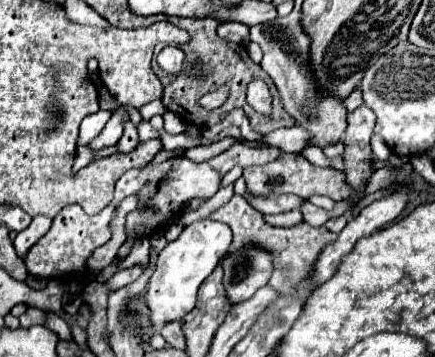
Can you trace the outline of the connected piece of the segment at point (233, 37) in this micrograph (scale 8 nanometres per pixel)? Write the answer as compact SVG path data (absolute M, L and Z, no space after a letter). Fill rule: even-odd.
M226 22L226 24L220 24L216 28L218 36L226 42L238 42L238 44L248 44L248 26L246 24L240 24L240 22Z

